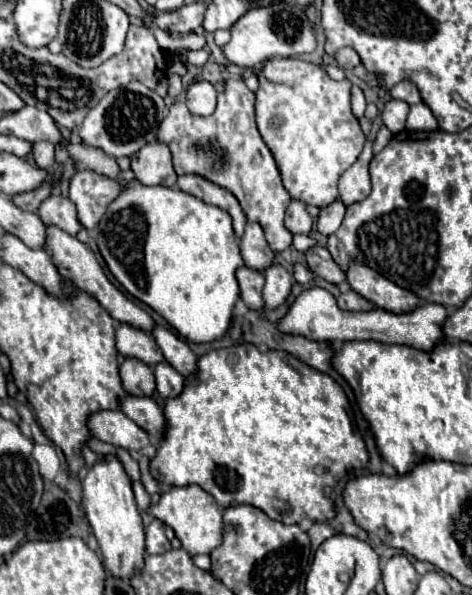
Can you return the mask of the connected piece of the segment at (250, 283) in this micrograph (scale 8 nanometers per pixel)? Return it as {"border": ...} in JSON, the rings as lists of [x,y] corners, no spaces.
{"border":[[[244,265],[236,271],[236,279],[238,279],[238,285],[240,285],[240,299],[250,309],[262,309],[264,307],[264,299],[262,299],[264,275]]]}

